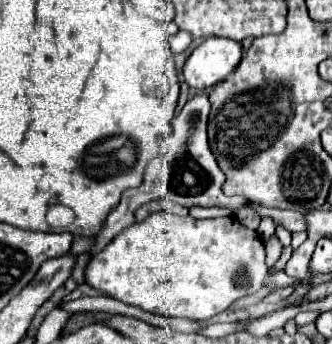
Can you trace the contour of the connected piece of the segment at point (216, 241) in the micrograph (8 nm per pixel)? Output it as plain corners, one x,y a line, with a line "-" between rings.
156,212
144,222
136,222
134,226
122,230
122,234
118,234
114,242
102,250
102,254
96,254
88,262
86,282
124,304
138,306
152,314
206,320
224,312
234,300
250,296
262,288
262,282
268,274
264,256
266,252
260,236
254,230
242,226
234,216
196,220
192,216
182,218
168,212

